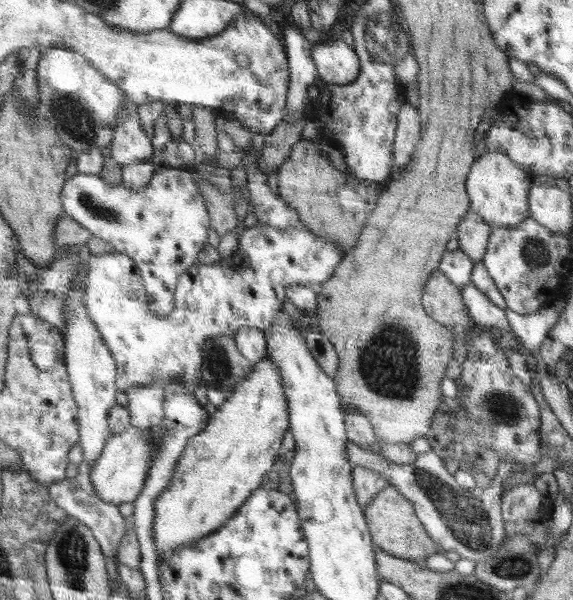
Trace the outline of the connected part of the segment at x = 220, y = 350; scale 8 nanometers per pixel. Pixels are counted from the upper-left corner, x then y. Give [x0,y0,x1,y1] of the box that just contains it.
[202,335,255,400]

